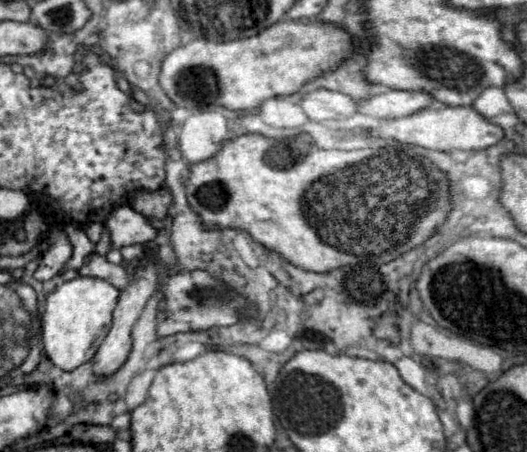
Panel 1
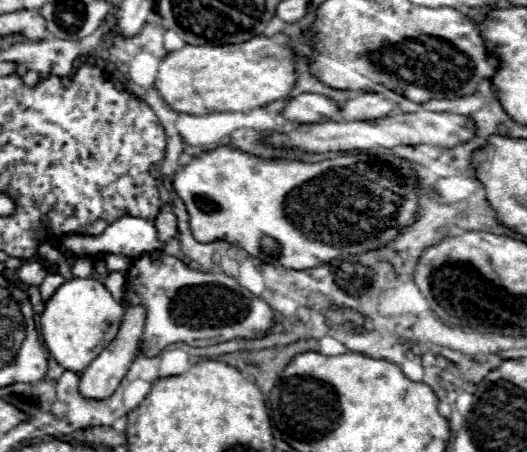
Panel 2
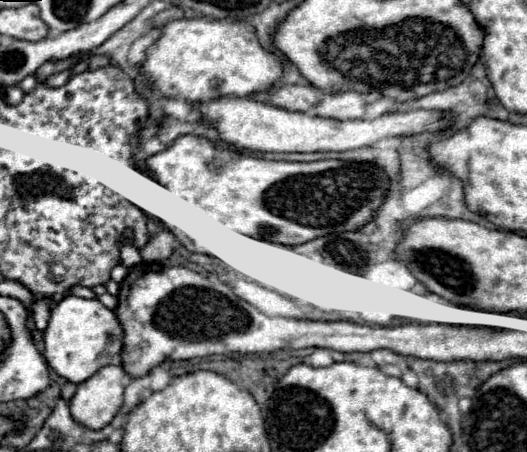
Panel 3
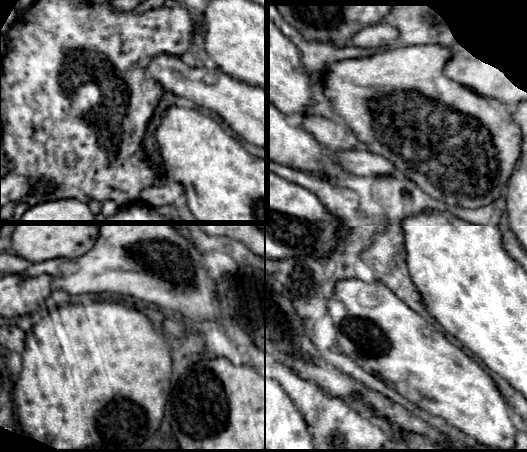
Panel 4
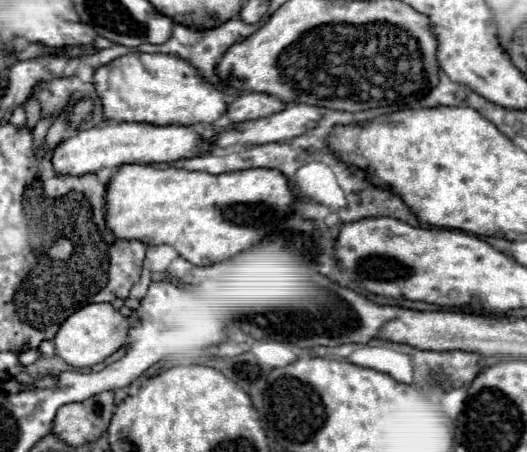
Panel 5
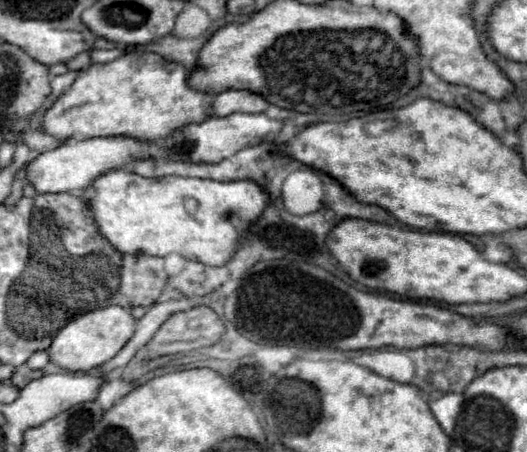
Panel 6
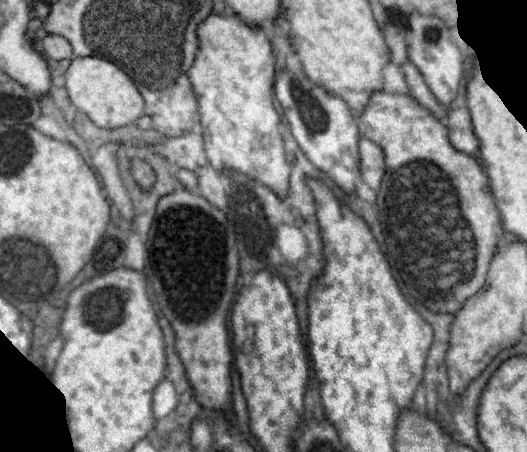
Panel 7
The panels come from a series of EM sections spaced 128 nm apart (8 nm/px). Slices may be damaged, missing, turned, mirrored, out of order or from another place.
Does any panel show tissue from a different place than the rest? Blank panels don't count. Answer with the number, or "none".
none

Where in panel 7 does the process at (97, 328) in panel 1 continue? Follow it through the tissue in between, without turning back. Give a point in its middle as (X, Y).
(100, 91)

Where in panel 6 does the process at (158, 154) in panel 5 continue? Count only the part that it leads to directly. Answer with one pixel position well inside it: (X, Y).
(67, 169)

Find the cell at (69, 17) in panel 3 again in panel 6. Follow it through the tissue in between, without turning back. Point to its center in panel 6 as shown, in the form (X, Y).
(131, 19)

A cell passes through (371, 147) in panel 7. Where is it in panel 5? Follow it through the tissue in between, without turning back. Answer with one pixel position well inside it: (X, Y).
(245, 106)

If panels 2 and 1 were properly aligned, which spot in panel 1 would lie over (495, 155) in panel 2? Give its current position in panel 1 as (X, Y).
(494, 161)

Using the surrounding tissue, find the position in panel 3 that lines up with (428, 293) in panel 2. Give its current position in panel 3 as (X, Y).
(434, 280)

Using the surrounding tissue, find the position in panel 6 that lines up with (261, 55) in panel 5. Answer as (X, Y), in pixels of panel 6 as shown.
(258, 50)

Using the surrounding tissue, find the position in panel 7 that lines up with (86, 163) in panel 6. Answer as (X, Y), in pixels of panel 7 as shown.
(275, 34)

